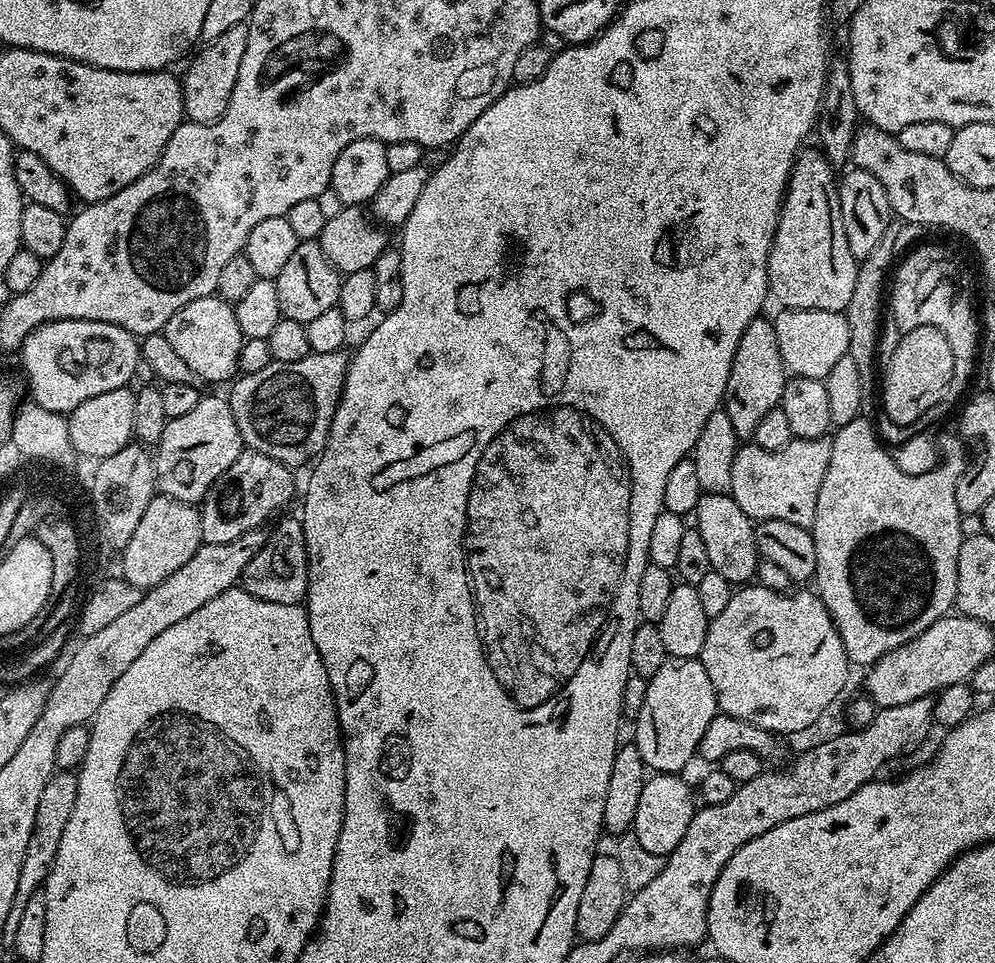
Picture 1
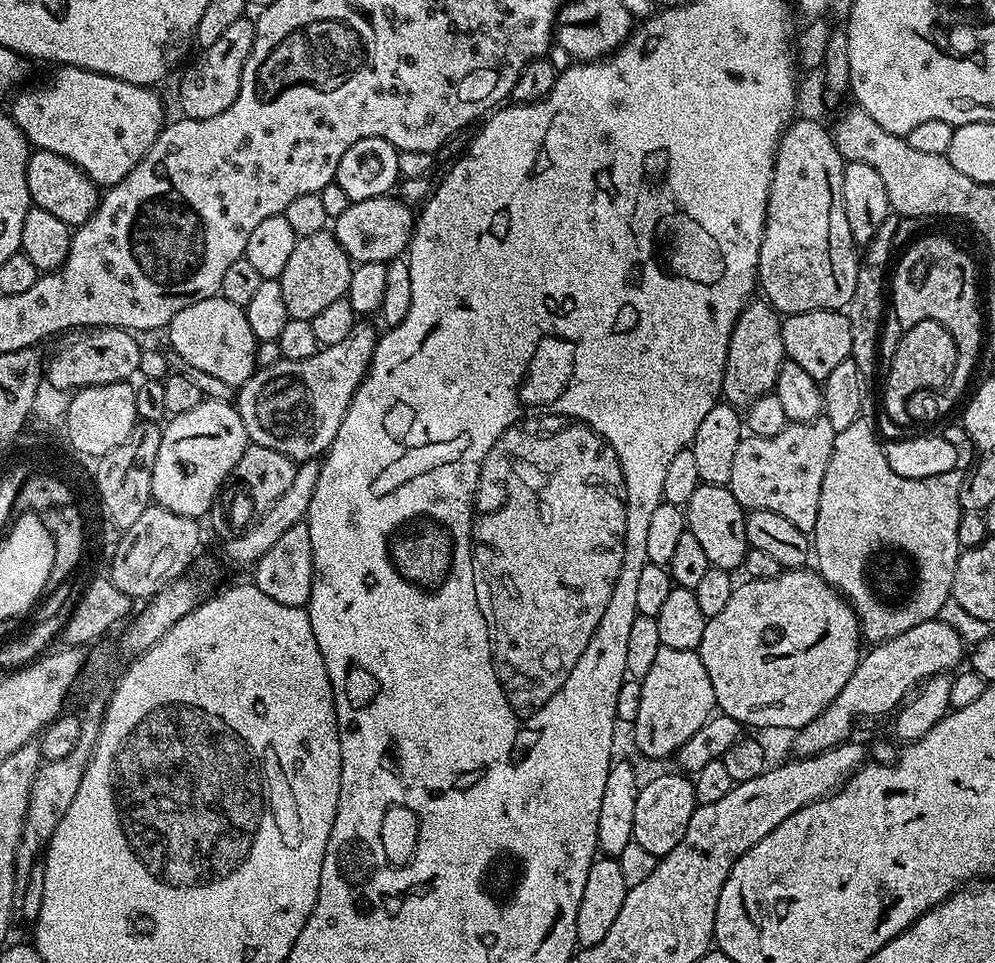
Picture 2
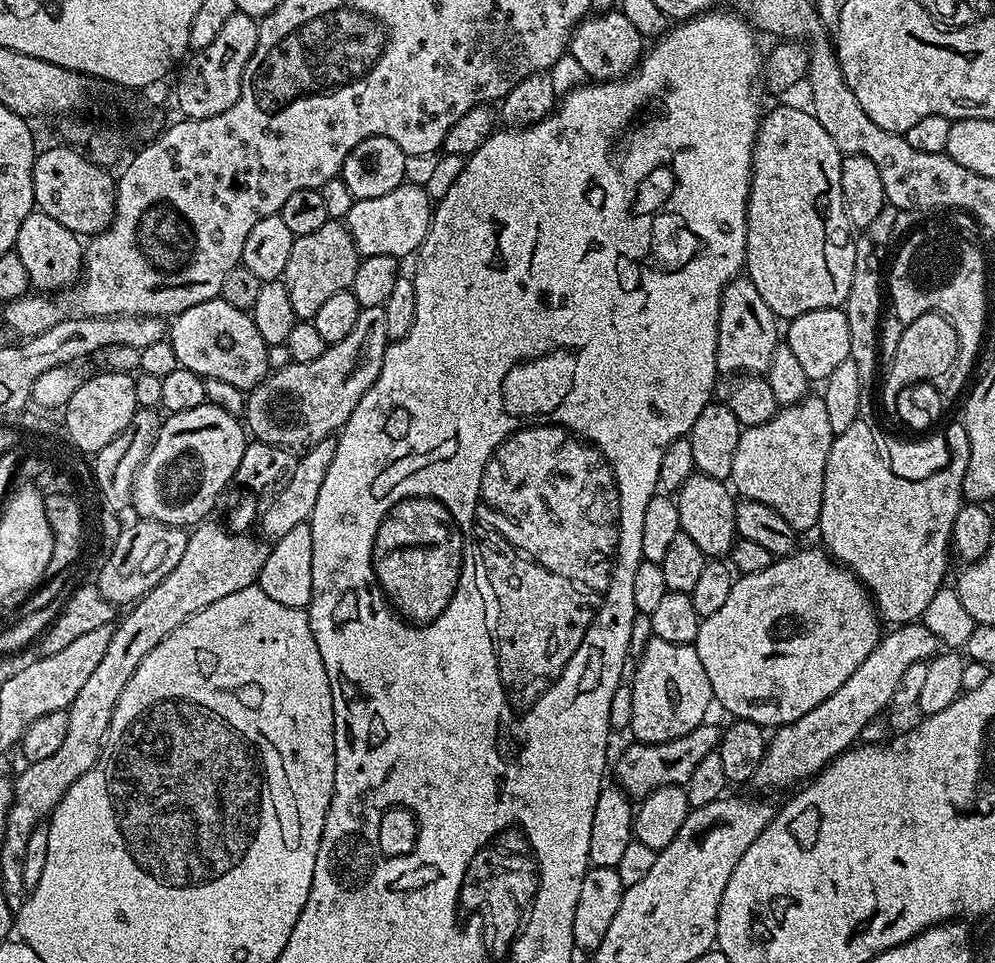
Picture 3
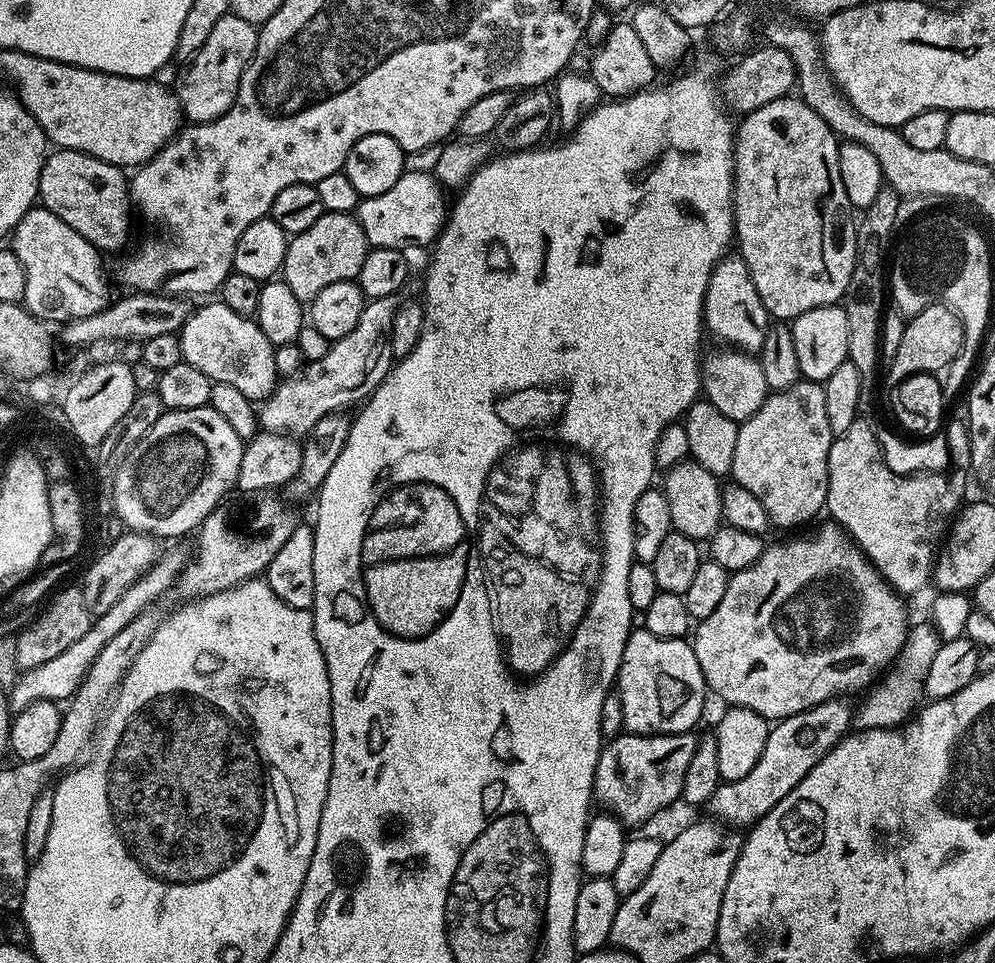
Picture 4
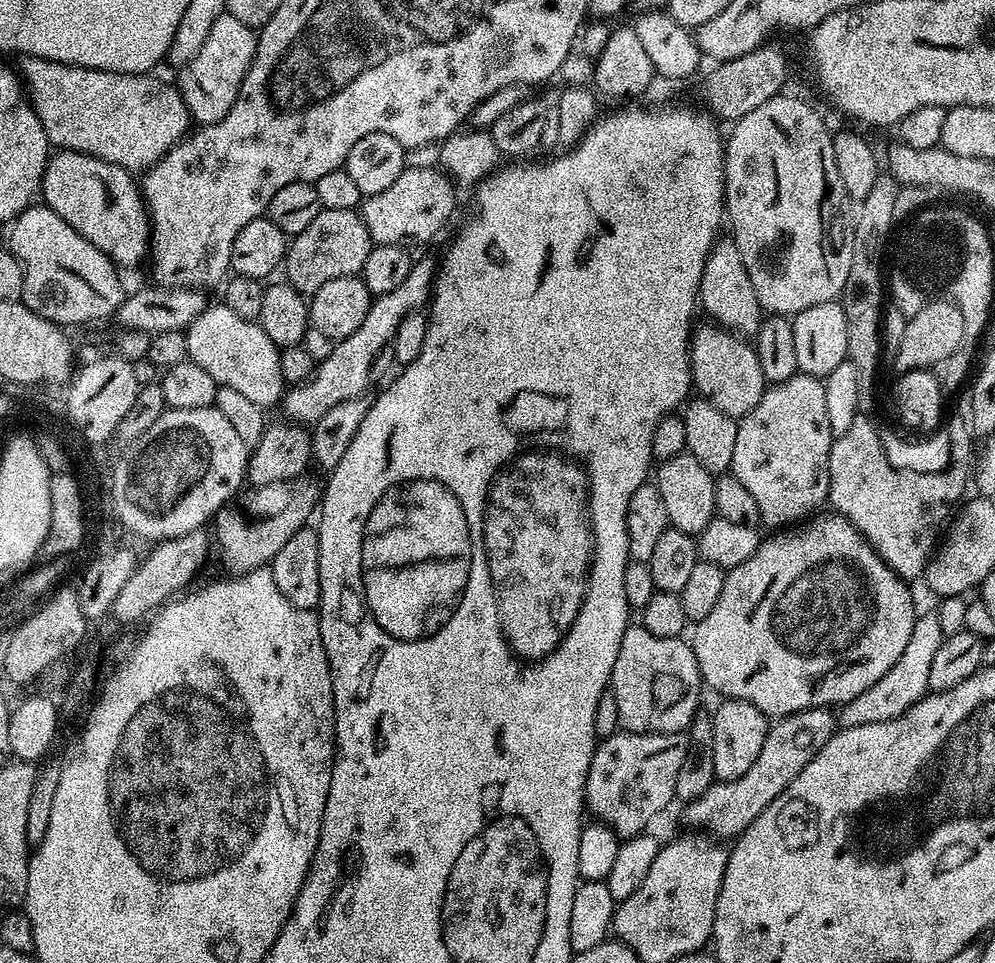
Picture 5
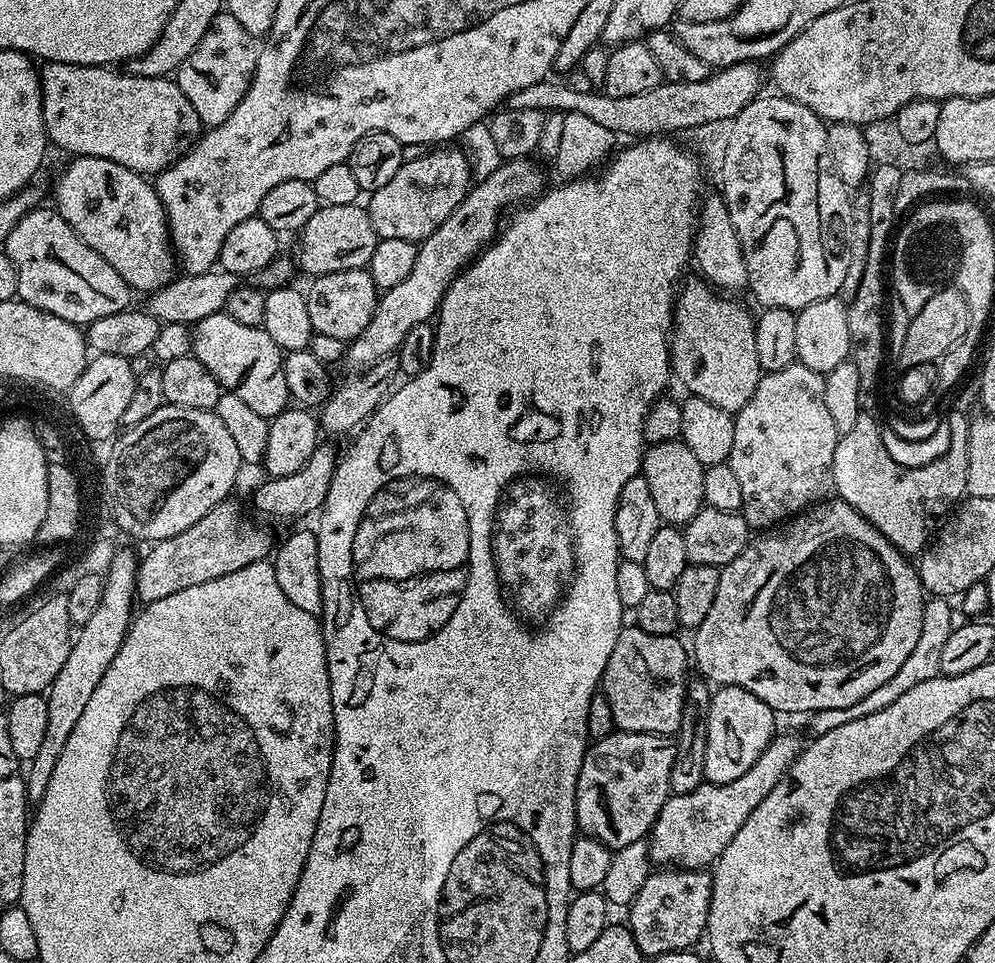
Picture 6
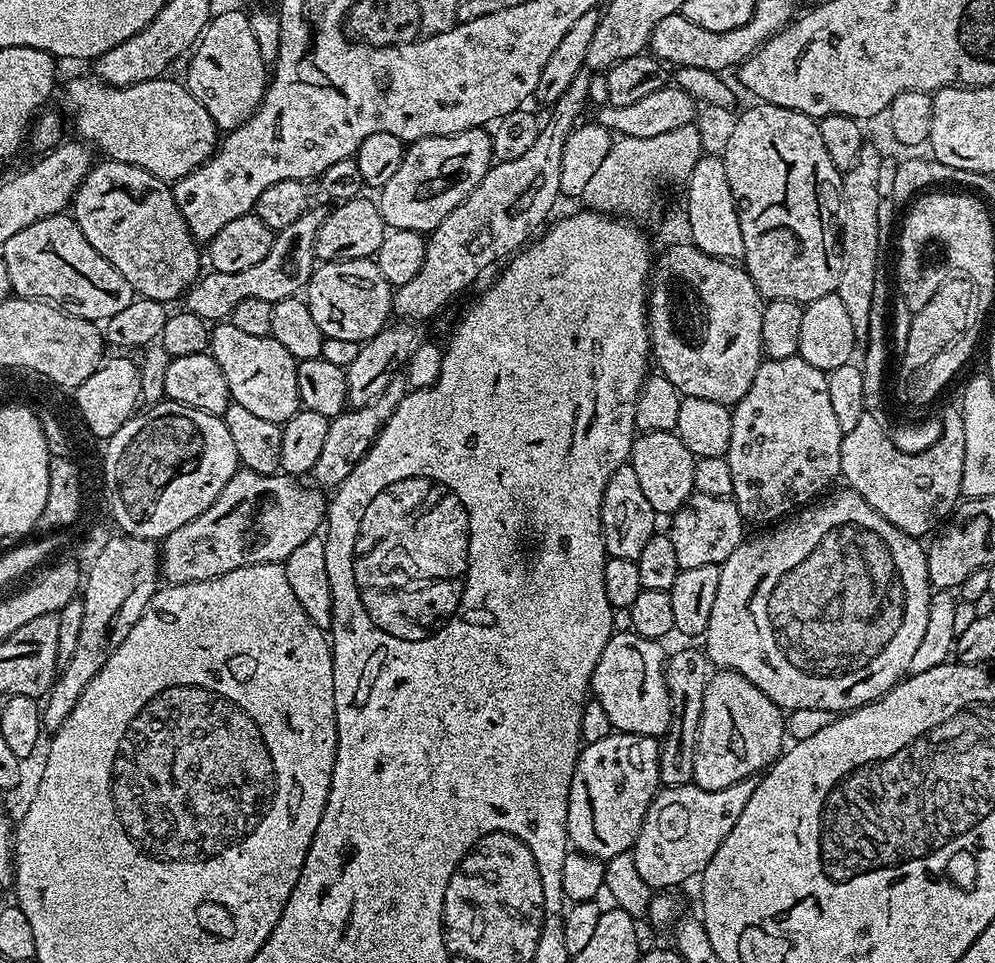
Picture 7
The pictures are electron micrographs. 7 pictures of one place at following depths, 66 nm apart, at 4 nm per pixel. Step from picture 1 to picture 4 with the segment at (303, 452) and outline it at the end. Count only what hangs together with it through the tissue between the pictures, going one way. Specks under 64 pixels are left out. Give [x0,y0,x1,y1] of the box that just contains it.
[258,297,394,438]

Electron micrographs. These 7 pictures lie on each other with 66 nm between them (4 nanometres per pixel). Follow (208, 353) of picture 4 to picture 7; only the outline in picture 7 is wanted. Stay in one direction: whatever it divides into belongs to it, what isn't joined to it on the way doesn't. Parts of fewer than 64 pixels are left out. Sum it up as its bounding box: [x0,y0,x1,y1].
[210,322,301,426]

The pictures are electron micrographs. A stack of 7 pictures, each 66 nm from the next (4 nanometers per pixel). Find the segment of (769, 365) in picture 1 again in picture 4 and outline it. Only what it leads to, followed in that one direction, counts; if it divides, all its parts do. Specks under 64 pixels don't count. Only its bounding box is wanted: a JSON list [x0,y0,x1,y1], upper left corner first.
[704,255,770,354]

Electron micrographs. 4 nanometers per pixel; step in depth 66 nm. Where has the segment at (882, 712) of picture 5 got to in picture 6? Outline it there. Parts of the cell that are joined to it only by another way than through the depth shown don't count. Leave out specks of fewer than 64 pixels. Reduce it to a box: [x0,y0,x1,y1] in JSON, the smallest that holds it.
[807,598,954,737]

